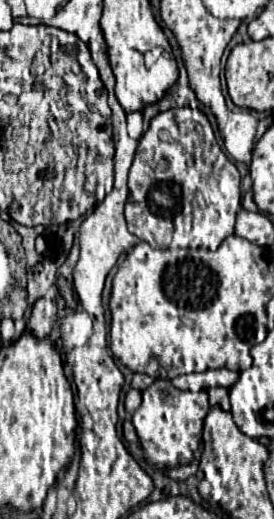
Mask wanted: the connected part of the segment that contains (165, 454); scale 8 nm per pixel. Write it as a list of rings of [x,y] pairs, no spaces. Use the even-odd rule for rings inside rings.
[[[156,379],[148,389],[142,391],[142,405],[132,415],[136,435],[148,465],[158,471],[170,467],[188,465],[194,461],[194,452],[202,441],[204,419],[210,410],[206,391],[180,391],[168,379]]]

